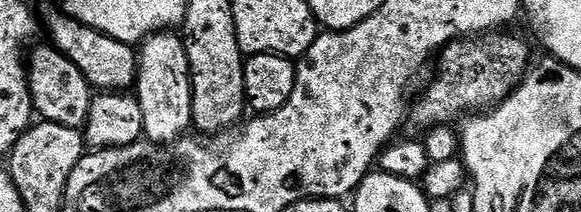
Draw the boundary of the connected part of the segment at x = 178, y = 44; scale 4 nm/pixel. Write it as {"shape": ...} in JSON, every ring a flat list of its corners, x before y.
{"shape":[[158,33,150,35,139,47,139,62,135,80,135,97,143,109,144,138,151,143,166,145,177,142,193,127,193,78,189,75,189,62,180,34]]}

